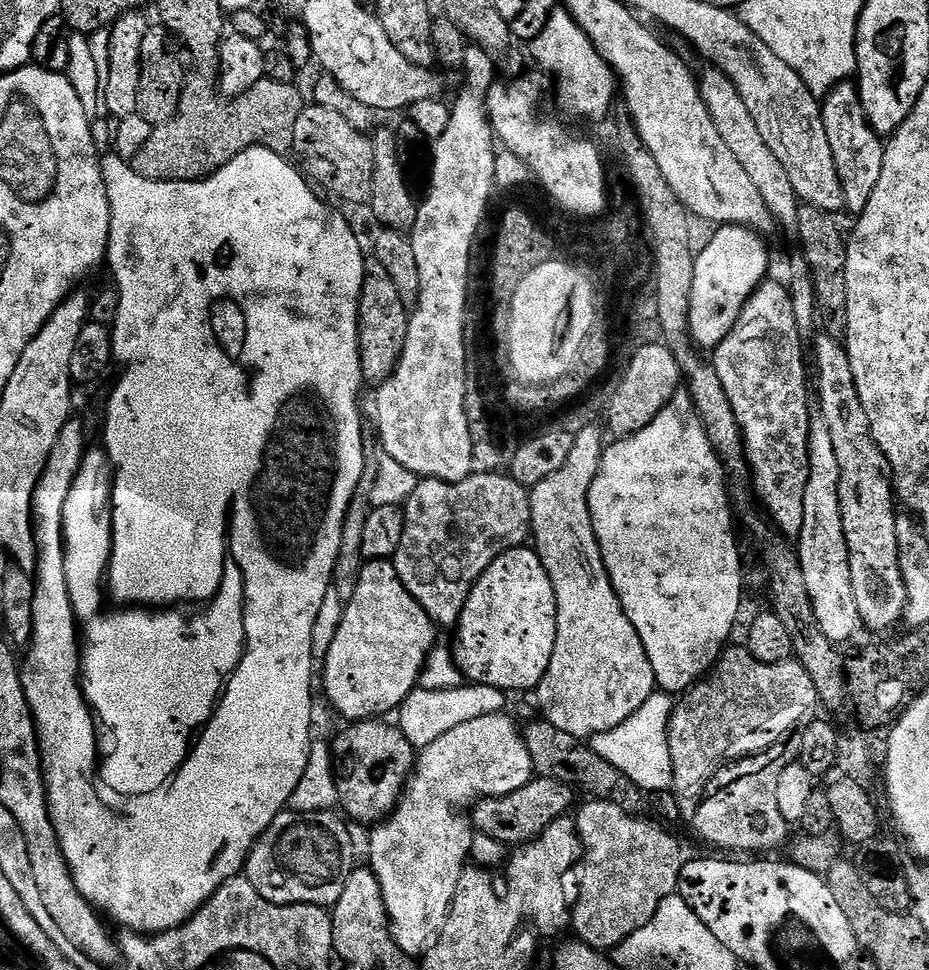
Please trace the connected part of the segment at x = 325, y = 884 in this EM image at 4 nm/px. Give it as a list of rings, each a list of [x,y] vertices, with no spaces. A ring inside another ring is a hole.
[[[280,812],[248,851],[246,879],[254,886],[254,890],[275,904],[313,904],[323,909],[336,904],[338,898],[342,898],[342,890],[346,890],[352,869],[358,864],[356,848],[348,833],[349,825],[337,816],[332,812]]]

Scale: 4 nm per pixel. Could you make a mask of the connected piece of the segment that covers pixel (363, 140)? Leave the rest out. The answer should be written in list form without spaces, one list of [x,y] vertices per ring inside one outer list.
[[[305,106],[302,114],[298,114],[298,122],[294,122],[292,152],[301,160],[299,163],[303,171],[317,185],[320,183],[326,191],[333,192],[338,199],[345,200],[348,204],[371,201],[374,146],[371,139],[354,126],[350,126],[350,122],[342,118],[342,114],[329,108]]]

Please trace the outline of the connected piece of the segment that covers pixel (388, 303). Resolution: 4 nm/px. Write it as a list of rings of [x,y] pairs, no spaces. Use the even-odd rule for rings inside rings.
[[[375,258],[365,259],[364,285],[360,295],[360,365],[365,381],[379,386],[396,373],[408,333],[409,309],[405,308],[390,274]]]

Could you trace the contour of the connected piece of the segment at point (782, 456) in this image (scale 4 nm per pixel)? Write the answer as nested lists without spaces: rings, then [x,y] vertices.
[[[765,279],[752,292],[738,322],[714,350],[714,363],[744,435],[756,499],[785,537],[796,538],[802,530],[808,481],[810,372],[804,369],[792,293],[772,279]]]

